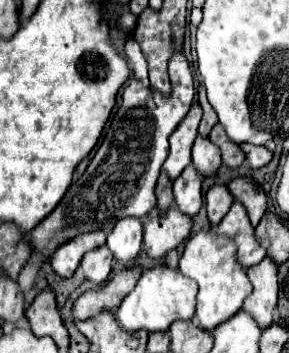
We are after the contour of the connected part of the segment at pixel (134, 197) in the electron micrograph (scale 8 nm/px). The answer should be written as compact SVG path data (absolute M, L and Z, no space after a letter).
M128 39L124 45L124 53L126 61L130 63L132 77L122 89L122 103L110 123L106 137L102 139L96 155L92 157L80 181L68 187L60 205L56 205L56 209L40 225L36 225L36 229L24 235L26 243L36 253L34 257L40 257L44 263L50 263L56 249L74 239L76 235L100 229L108 233L112 231L112 225L116 225L116 221L124 217L140 219L148 215L156 205L154 187L160 175L160 165L168 157L168 137L192 107L192 73L184 53L176 53L170 59L172 95L162 97L150 87L146 59L136 41Z

